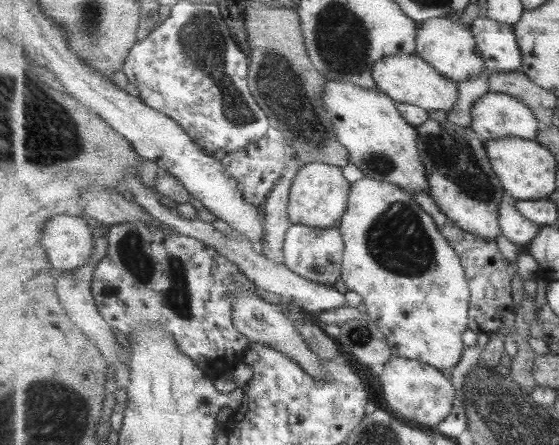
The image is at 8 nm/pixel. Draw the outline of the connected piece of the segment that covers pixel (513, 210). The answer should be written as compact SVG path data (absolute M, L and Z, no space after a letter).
M504 199L498 206L502 236L517 246L526 246L538 237L540 225L527 218L516 205L516 200Z

